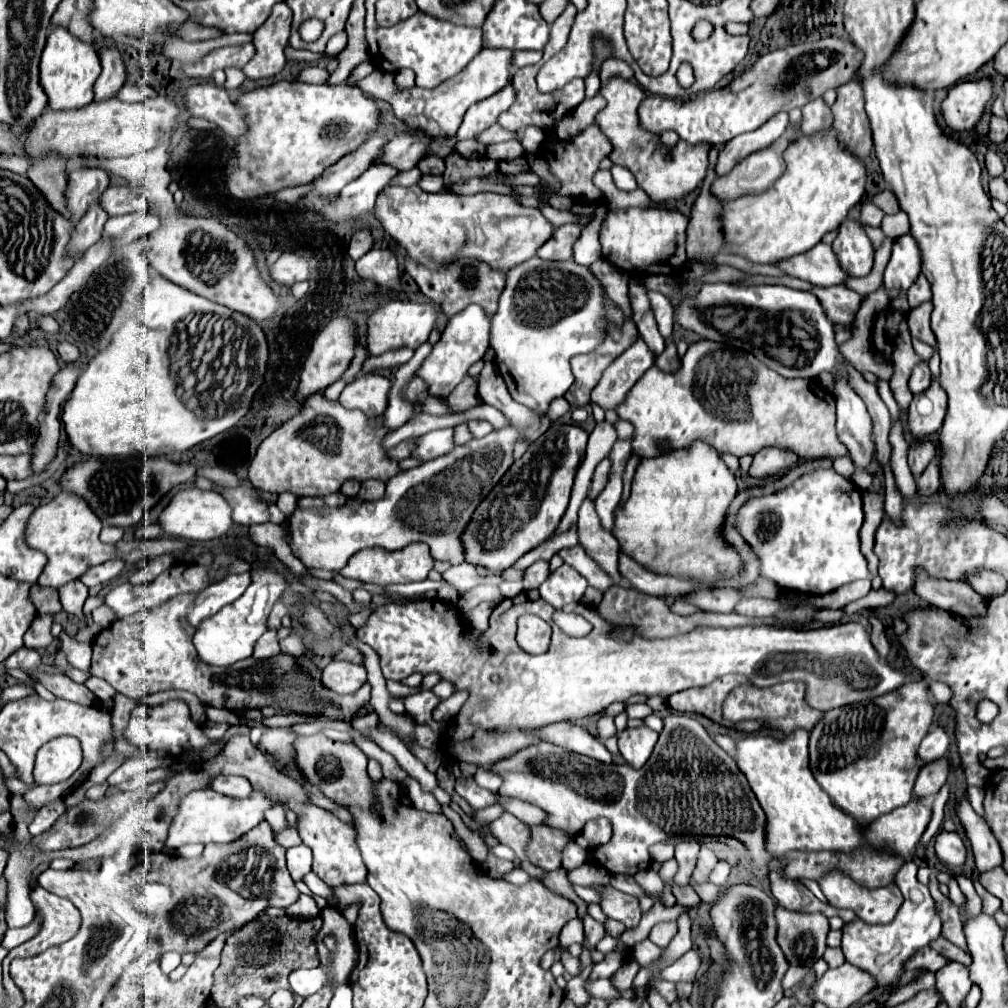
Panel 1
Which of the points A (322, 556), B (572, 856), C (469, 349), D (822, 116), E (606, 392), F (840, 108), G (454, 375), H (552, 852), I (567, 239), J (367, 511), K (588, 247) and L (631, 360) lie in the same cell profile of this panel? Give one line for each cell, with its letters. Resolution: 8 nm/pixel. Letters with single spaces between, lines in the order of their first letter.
A J
B
C G
D
E L
F
H
I
K

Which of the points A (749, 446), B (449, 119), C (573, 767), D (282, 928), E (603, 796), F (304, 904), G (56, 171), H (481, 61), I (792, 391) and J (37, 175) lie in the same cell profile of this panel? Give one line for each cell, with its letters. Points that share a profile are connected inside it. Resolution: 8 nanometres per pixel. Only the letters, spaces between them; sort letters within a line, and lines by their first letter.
A I
B H
C E
D
F
G J

